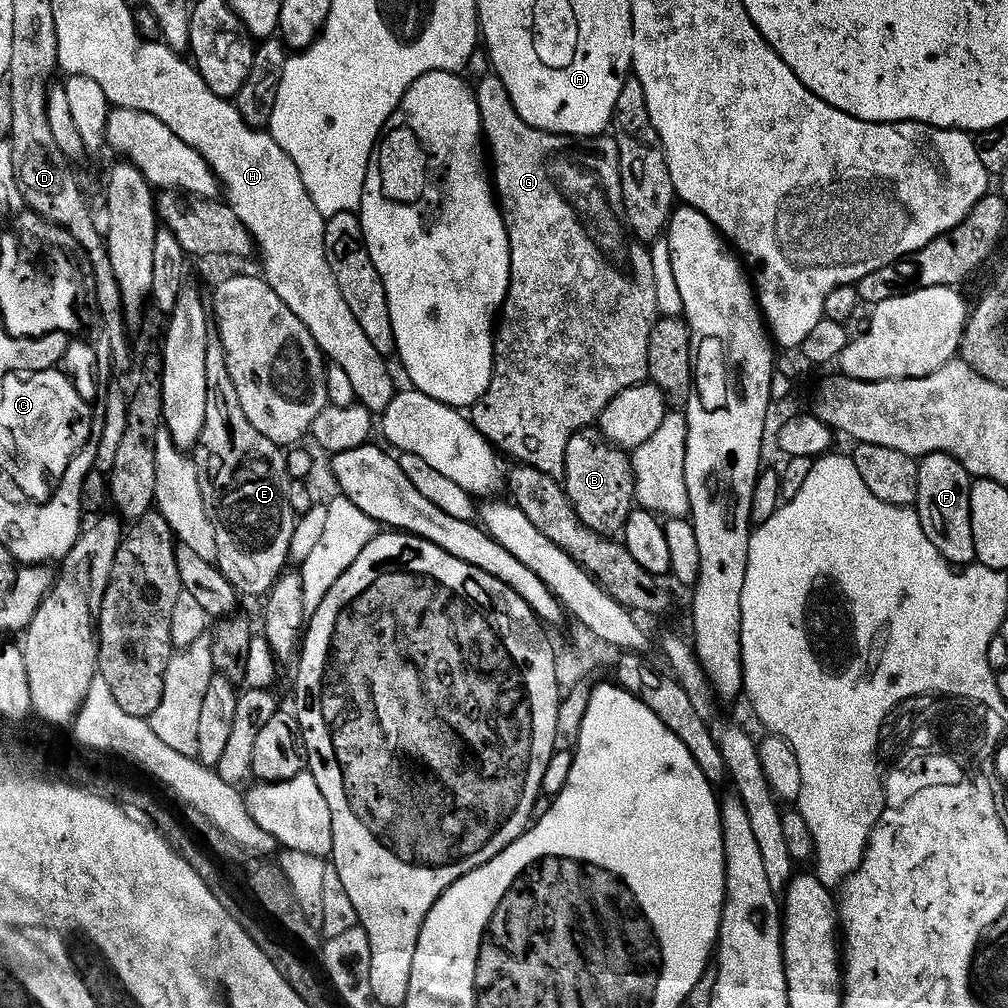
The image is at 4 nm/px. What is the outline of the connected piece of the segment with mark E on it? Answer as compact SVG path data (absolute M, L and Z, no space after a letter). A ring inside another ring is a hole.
M214 328L209 329L207 334L205 367L206 409L202 430L194 445L194 459L199 472L198 484L203 504L214 526L214 563L221 574L236 587L237 593L263 597L272 589L273 582L285 571L290 560L289 546L298 516L291 509L289 500L292 473L288 470L283 447L256 430L243 413L238 390L235 389L229 367L226 366L225 348L220 333Z

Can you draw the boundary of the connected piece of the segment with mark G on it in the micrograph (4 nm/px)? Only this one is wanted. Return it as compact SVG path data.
M487 74L474 84L478 114L480 115L480 131L486 141L486 152L490 157L490 179L494 185L494 195L504 214L504 225L508 235L510 250L510 278L508 293L504 296L503 305L498 313L498 323L494 328L492 342L492 377L486 390L470 406L470 421L492 445L501 453L513 456L513 461L529 464L542 474L563 477L566 462L566 442L579 428L589 427L599 421L600 411L618 394L618 390L626 390L626 386L645 383L648 375L648 343L650 330L658 319L656 299L654 298L654 266L652 253L641 241L632 235L624 219L624 199L620 185L620 151L616 145L616 137L612 134L601 134L583 139L574 136L563 136L557 132L538 130L538 126L530 126L514 110L514 102L510 102L510 94L506 94L506 86L502 86L502 78L495 74Z

